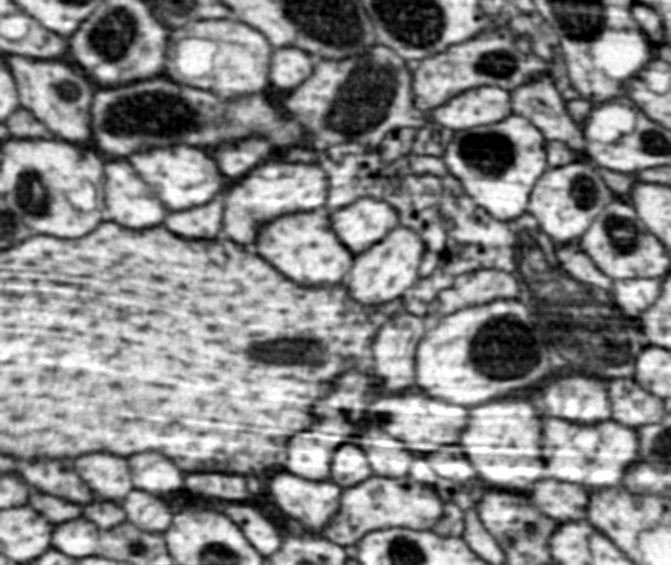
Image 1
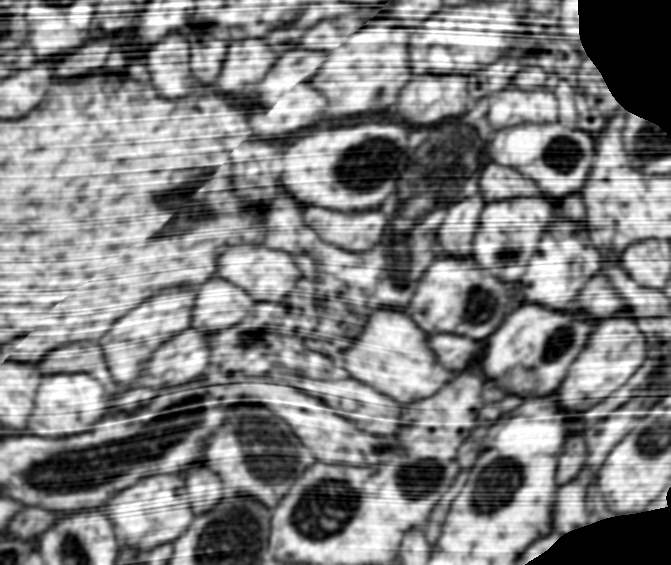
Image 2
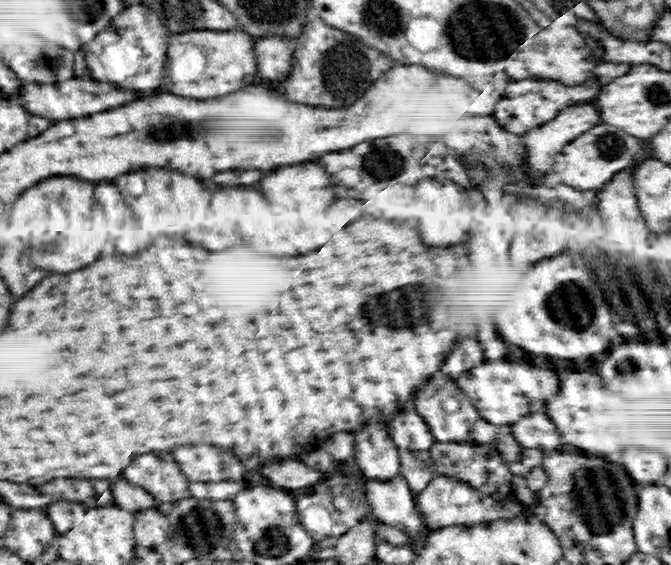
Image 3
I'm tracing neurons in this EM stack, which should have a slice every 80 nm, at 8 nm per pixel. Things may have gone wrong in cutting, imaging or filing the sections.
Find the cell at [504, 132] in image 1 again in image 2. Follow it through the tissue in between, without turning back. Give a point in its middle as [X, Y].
[392, 361]

